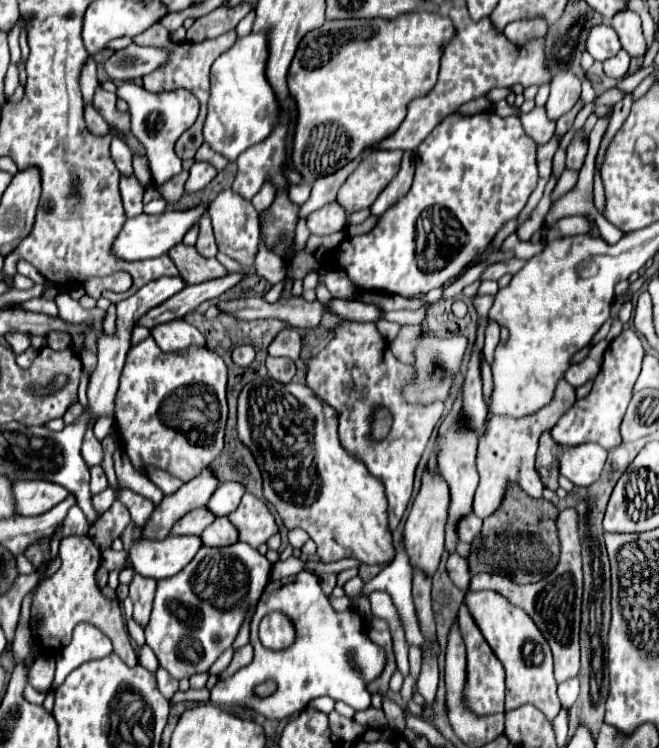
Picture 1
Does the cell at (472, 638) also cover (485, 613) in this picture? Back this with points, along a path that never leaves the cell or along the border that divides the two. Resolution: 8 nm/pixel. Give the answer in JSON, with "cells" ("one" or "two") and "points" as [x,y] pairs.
{"cells":"two","points":[[464,603],[475,624],[479,627],[481,634],[483,634],[483,638],[493,649],[495,656],[503,663],[506,670],[506,682]]}

